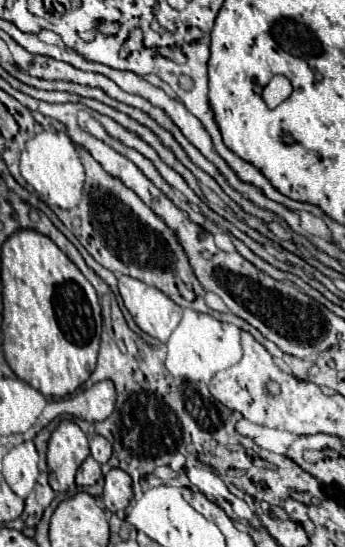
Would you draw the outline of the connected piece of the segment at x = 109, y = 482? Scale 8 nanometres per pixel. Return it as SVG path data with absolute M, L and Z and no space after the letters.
M110 469L110 473L104 477L104 493L102 503L110 513L120 513L128 507L132 499L132 479L128 473L120 469Z

